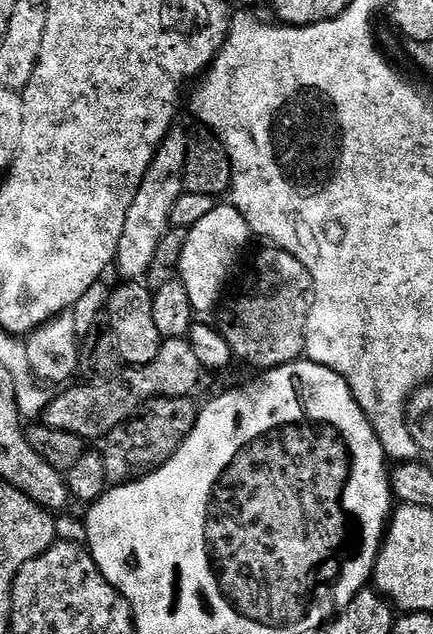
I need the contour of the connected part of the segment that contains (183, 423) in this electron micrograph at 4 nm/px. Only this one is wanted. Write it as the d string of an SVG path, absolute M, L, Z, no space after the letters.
M176 398L157 399L151 405L152 409L149 407L127 424L119 424L109 436L103 437L102 455L109 485L130 484L149 476L180 449L180 444L188 437L194 423L194 412L180 404L183 403Z

